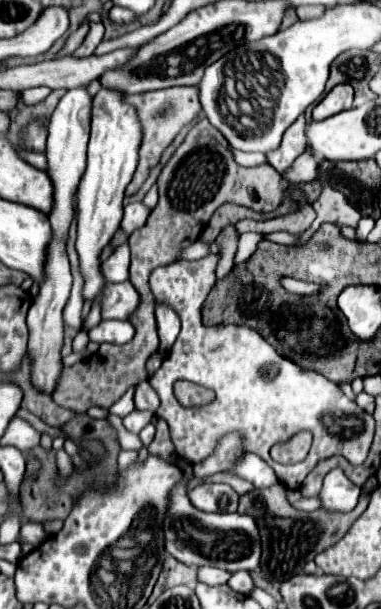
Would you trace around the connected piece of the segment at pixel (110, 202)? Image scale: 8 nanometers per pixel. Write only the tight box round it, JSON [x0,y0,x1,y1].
[77,89,141,303]

